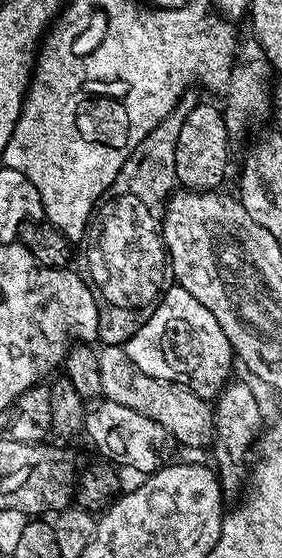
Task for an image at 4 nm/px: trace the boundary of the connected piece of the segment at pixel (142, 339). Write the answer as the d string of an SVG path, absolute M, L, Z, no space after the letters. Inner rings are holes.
M172 284L163 291L156 310L134 333L126 345L130 360L146 376L167 382L179 382L200 398L215 399L229 384L234 353L230 340L214 320L214 312L186 292L186 288Z

